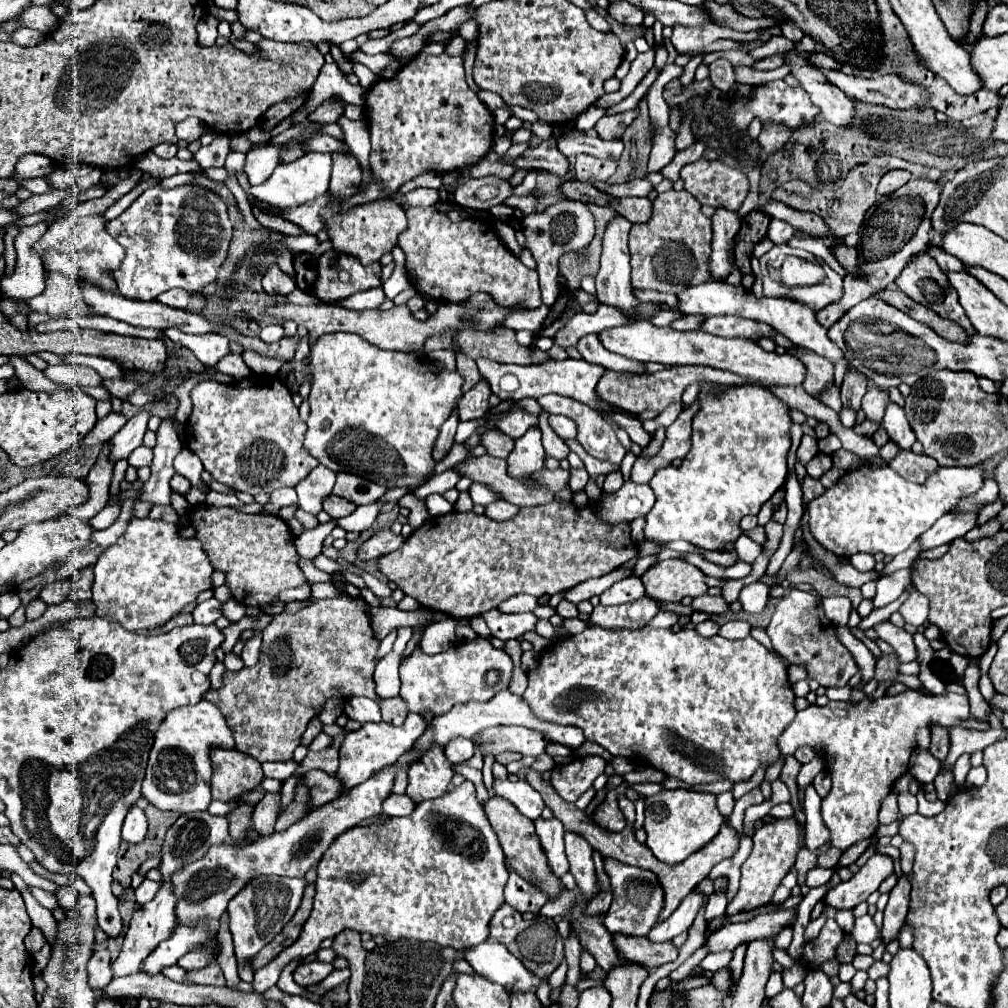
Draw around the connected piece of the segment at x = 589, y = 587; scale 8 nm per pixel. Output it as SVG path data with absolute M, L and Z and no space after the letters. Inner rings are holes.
M619 567L619 569L613 569L611 573L601 575L601 577L587 579L587 581L583 581L583 583L567 589L567 591L565 591L565 599L571 601L571 603L579 603L579 601L583 601L583 599L591 599L593 595L601 595L605 589L609 589L609 587L611 587L613 583L617 583L621 577L627 577L627 575L631 575L631 573L633 573L631 569Z

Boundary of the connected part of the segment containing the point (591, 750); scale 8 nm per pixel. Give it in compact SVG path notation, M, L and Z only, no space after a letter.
M585 741L578 749L574 751L574 754L578 757L586 757L588 755L598 755L605 759L608 763L612 759L612 755L603 747L596 743Z

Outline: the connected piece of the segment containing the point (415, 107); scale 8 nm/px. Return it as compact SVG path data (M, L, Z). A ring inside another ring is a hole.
M419 53L395 77L373 83L365 93L363 109L371 135L371 171L387 195L429 171L449 173L473 167L493 147L493 115L469 89L461 57Z

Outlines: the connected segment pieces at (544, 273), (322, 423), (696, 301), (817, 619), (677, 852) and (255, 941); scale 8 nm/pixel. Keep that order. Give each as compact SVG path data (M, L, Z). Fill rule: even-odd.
M561 199L555 205L549 205L543 213L529 213L521 219L523 233L525 233L525 245L533 253L537 261L537 273L539 273L539 285L541 285L541 297L545 305L553 305L559 295L559 283L557 283L557 261L567 251L581 251L585 249L593 235L595 235L595 217L581 201Z
M353 333L321 335L311 347L311 371L311 415L307 419L305 449L319 459L321 465L335 473L347 471L365 475L385 489L403 487L415 491L433 477L437 465L431 455L433 443L461 395L461 375L439 369L423 353L387 351L373 343L365 343L365 339Z
M711 281L705 285L705 291L699 291L699 287L689 287L683 293L677 295L679 299L679 311L689 313L689 315L703 315L703 317L713 317L713 315L735 315L743 319L753 319L771 325L775 331L783 333L787 339L791 339L795 345L809 349L825 359L829 359L833 365L837 361L845 361L845 355L837 345L827 337L827 329L821 327L815 319L815 311L811 311L805 305L799 305L797 301L789 299L765 299L765 297L755 297L751 291L745 291L743 285L731 285L727 281Z
M791 589L781 597L767 627L767 635L779 655L783 655L791 665L805 667L809 679L819 681L823 687L845 687L859 671L853 655L837 641L835 625L825 617L821 601L809 591Z
M675 789L675 791L661 791L659 795L645 799L647 845L659 861L669 865L677 865L685 861L689 855L693 855L703 845L707 845L717 835L719 825L723 821L725 819L715 805L713 793Z
M259 875L257 879L253 879L253 883L247 883L243 891L239 891L229 901L231 933L233 933L233 945L235 945L241 981L247 983L253 981L253 971L247 965L247 959L257 955L285 927L285 923L289 923L289 919L295 915L297 907L301 905L301 895L305 891L305 885L307 885L305 879L277 877L277 875L271 875L267 879L265 875Z

